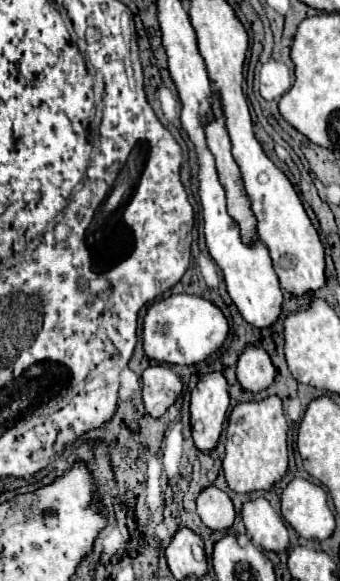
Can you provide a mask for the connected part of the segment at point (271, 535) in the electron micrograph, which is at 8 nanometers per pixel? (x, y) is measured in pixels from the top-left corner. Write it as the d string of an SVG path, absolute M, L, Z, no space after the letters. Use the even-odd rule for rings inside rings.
M264 497L244 501L240 517L246 525L250 539L254 539L256 545L264 547L266 551L286 551L288 529L282 517Z

